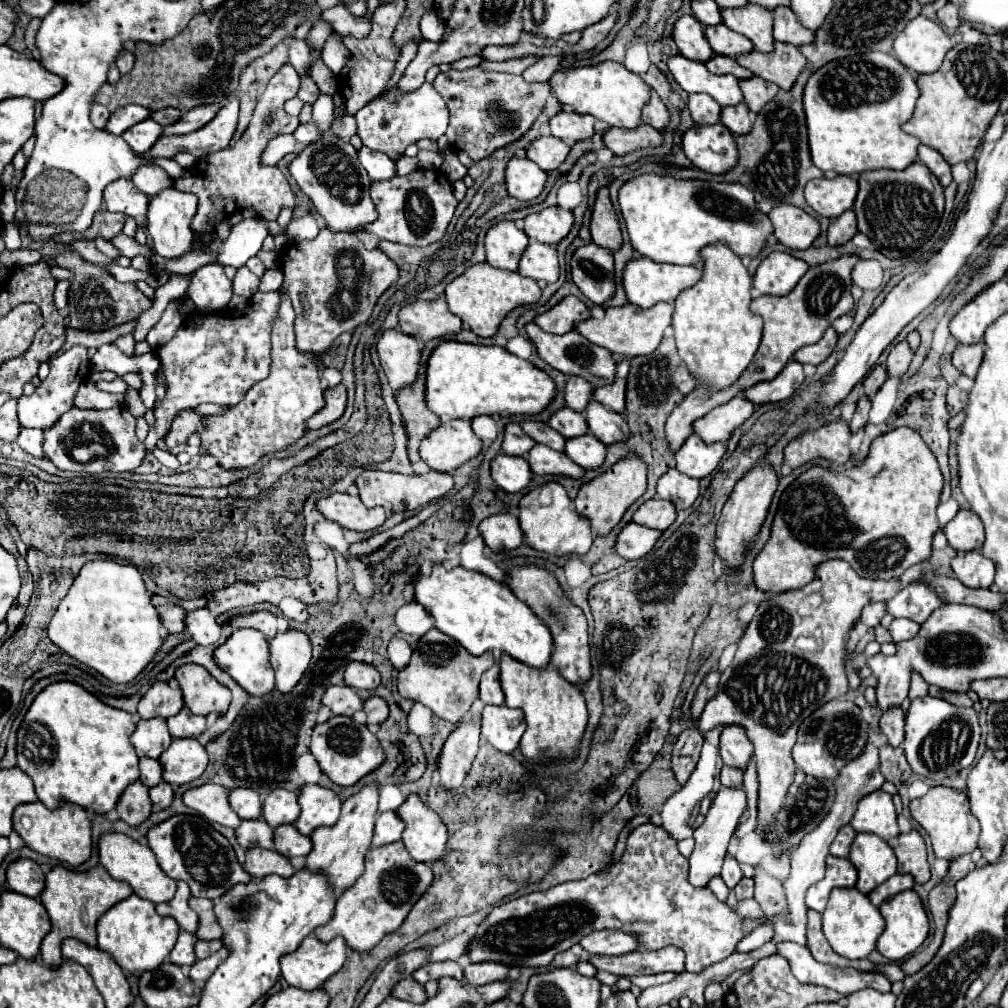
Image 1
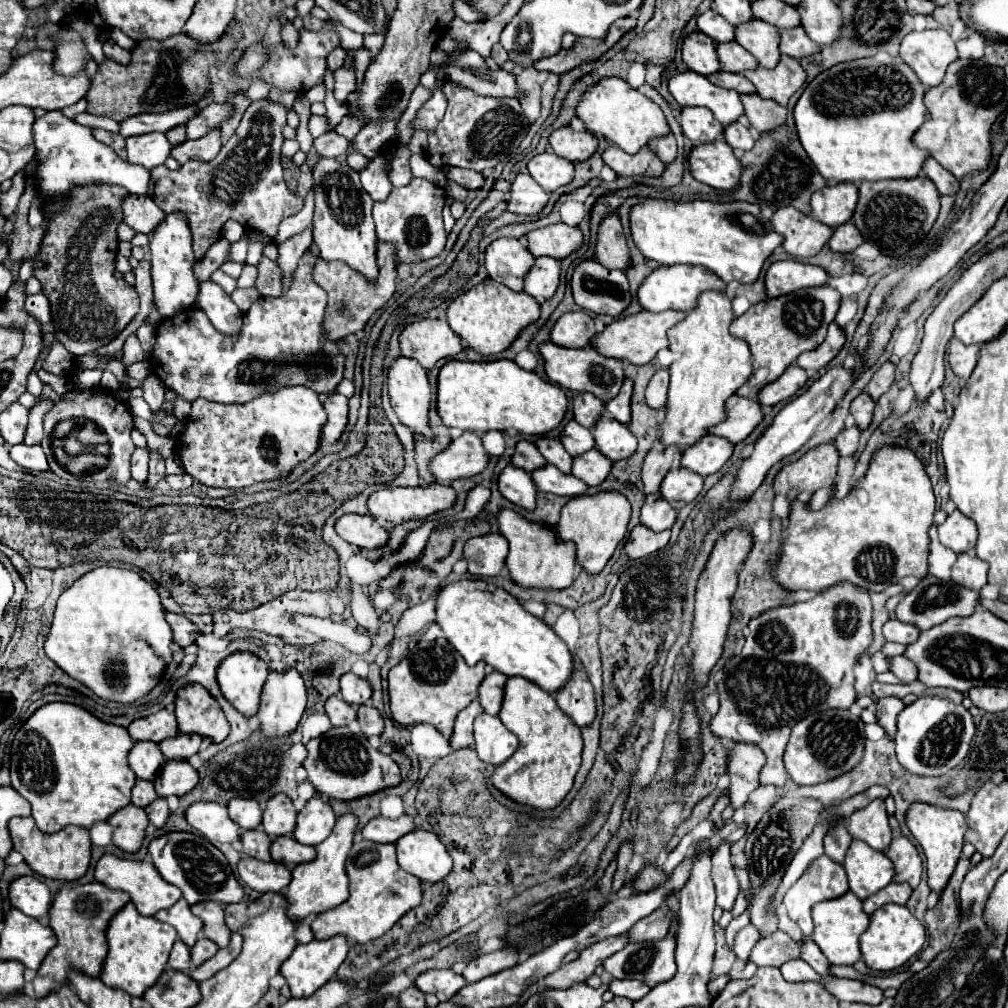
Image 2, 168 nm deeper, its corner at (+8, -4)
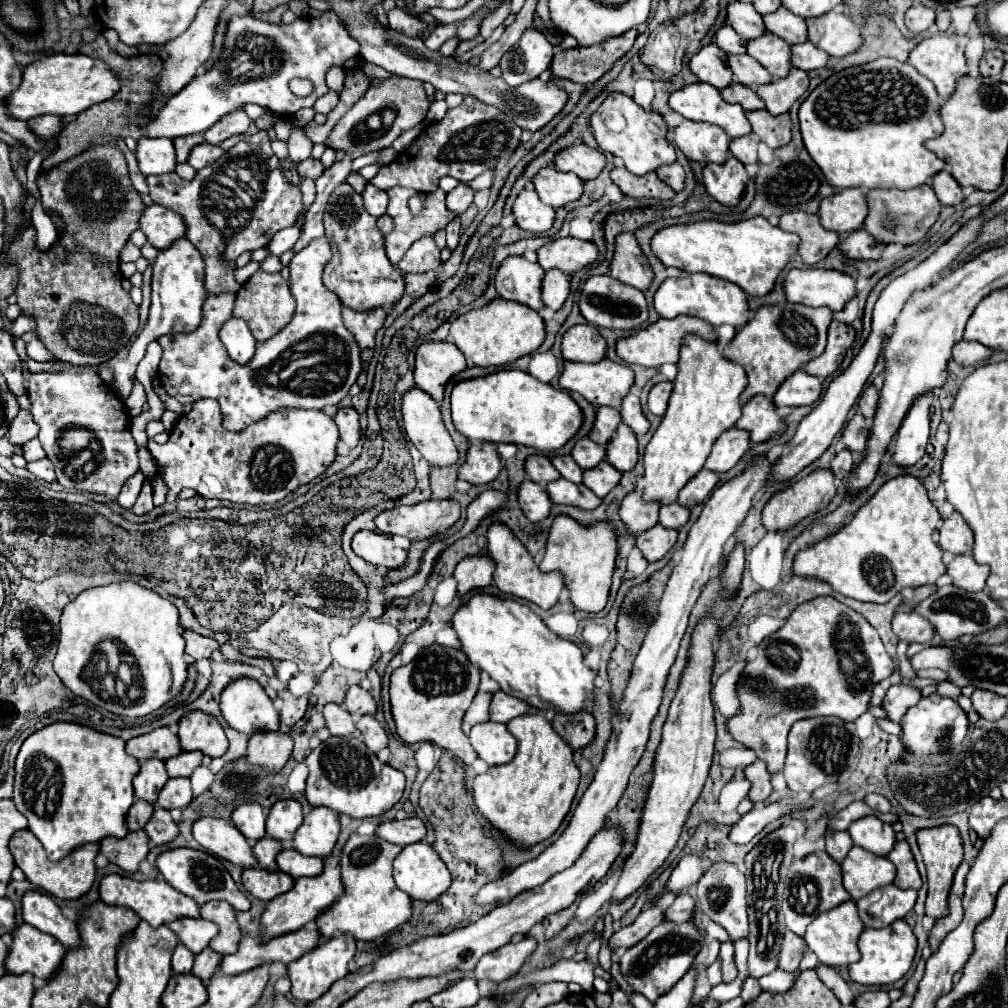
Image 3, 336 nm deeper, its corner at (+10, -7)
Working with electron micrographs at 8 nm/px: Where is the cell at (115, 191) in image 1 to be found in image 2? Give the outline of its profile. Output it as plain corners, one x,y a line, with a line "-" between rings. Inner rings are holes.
128,196
124,210
124,222
132,226
136,232
152,234
166,218
166,214
156,206
150,196

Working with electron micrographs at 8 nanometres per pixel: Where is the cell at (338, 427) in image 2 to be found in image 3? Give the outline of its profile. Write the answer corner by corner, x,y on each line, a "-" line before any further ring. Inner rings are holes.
340,407
334,415
334,421
338,423
340,441
346,443
350,449
356,447
360,439
360,423
358,423
358,413
354,411
354,407

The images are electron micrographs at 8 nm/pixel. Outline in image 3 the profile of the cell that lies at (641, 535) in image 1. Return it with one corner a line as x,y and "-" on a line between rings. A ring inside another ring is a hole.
656,525
636,537
636,547
642,551
648,563
654,563
672,549
676,537
678,537
676,529
664,529
662,525

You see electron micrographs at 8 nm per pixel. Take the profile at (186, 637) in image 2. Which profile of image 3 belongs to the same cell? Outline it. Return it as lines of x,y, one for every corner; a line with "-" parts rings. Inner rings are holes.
188,629
184,631
184,641
186,641
186,655
192,657
192,661
210,657
214,651
218,651
218,643
212,637
202,637

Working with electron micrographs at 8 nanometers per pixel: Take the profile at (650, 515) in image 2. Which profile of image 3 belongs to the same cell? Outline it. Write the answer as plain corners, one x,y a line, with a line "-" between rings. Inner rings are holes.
670,503
670,505
662,505
660,507
660,519
658,523
662,527
668,527
668,529
678,529
682,527
686,521
688,521
688,515
690,511
678,503

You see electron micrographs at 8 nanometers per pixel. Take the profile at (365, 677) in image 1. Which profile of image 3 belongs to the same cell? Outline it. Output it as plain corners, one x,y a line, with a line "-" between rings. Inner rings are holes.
352,685
346,693
346,699
344,699
344,705
346,709
352,713
352,715
370,715
376,711
376,701
372,699
372,695
362,689
360,685

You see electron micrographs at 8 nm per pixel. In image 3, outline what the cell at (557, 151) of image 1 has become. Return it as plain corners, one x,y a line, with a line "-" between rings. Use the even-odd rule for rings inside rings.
554,165
542,167
534,175
532,183
534,183
538,197
554,209
564,207
566,203
570,203
582,195
582,179
572,173
556,171

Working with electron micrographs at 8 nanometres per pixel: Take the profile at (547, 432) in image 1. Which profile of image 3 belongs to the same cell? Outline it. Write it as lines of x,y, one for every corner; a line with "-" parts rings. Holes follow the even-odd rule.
558,455
558,457
552,457
550,461
564,479
572,483
582,483
582,469
576,465
576,461
570,455

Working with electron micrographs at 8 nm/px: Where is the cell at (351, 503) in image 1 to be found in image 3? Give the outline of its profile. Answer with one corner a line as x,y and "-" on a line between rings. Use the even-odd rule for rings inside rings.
358,531
352,537
352,551
364,561
386,569
396,569
406,561
406,551
396,547
388,535
376,531

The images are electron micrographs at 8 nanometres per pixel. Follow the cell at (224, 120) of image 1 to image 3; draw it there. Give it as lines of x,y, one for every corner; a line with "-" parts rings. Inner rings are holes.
200,143
200,145
196,145
196,147
190,151
190,157
188,157
186,163
192,165
192,167
198,171
198,169
202,169
202,167
214,163
222,153
224,153
224,151
222,151
222,147
218,147
218,145

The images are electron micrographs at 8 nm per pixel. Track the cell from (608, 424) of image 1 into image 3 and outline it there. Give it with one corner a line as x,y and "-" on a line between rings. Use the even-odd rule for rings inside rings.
620,423
614,437
606,445
606,461
618,471
630,471
638,461
638,443
634,439
634,431
624,423

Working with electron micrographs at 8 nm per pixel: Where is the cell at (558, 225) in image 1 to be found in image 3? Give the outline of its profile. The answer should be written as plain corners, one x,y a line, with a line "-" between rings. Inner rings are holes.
558,237
538,249
538,263
544,269
560,269
564,273
574,273
590,265
598,255
592,241
582,241
574,237

